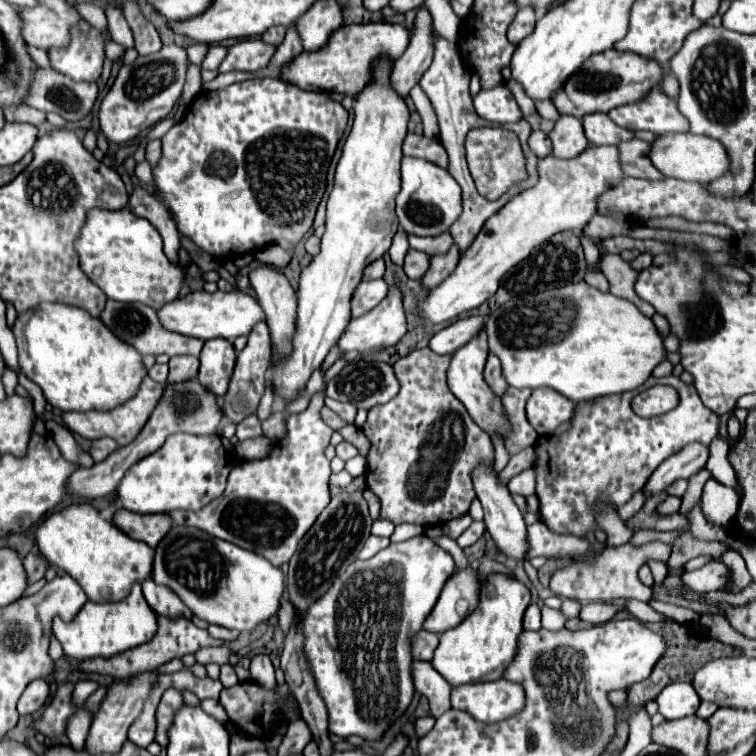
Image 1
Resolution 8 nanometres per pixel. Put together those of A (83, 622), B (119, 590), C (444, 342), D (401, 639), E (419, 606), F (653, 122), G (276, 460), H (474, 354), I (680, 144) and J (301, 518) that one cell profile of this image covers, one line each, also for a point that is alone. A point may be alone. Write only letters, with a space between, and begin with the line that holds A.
A
B
C
D E
F
G J
H
I

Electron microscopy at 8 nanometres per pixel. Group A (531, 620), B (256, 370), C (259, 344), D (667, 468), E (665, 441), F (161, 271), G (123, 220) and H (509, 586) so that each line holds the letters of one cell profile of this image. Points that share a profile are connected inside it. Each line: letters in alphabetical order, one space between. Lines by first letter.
A
B C
D
E
F G
H

